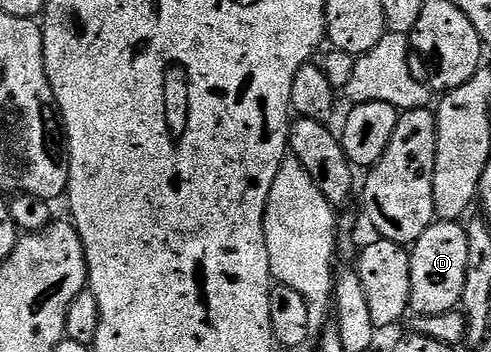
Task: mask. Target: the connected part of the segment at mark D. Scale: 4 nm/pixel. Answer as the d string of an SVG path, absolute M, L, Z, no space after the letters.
M436 220L410 248L410 308L417 317L437 316L459 309L462 290L466 286L468 243L465 225L454 220Z

